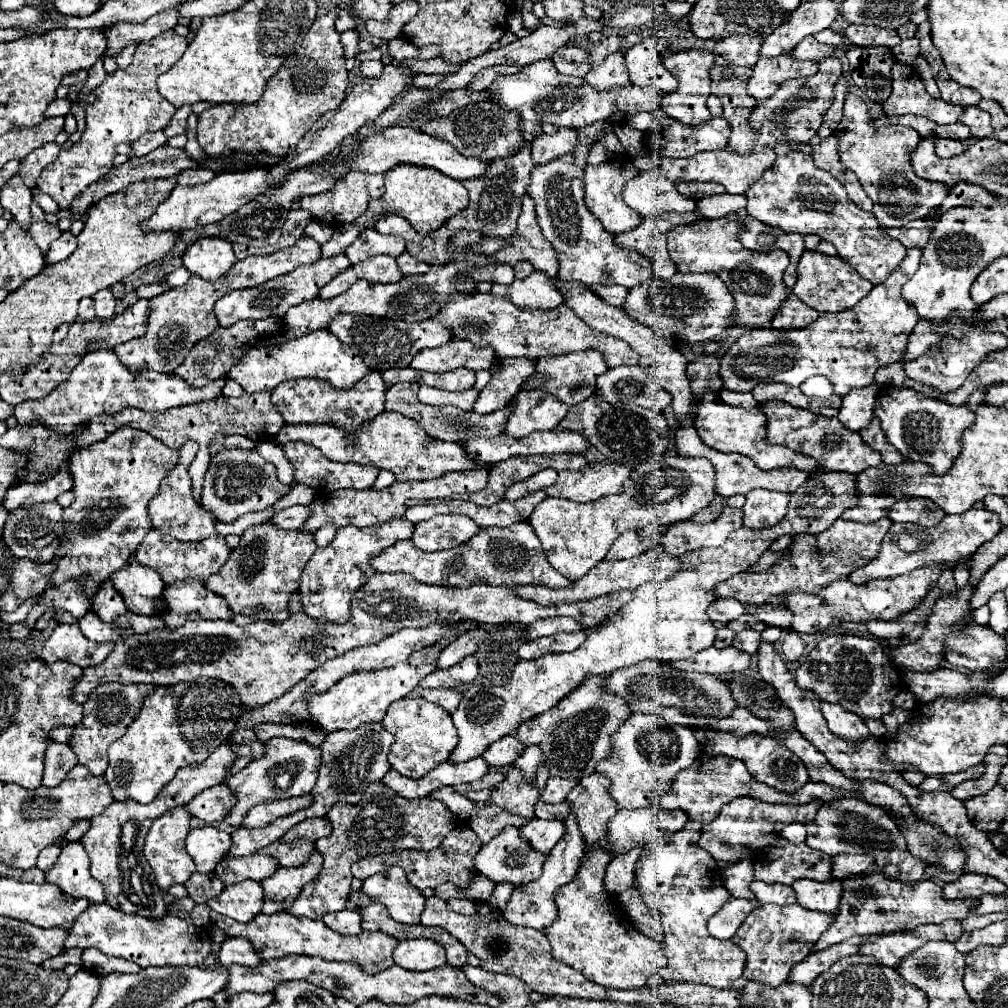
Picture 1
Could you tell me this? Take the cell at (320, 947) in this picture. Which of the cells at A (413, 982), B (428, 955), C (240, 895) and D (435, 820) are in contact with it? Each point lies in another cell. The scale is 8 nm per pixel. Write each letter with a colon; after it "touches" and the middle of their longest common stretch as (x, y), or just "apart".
A: touches (330, 960)
B: touches (392, 952)
C: touches (235, 919)
D: touches (302, 916)

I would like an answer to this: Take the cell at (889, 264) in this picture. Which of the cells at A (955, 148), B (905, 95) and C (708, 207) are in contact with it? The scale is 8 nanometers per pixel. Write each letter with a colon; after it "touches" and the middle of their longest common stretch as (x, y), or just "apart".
A: apart
B: apart
C: touches (746, 202)

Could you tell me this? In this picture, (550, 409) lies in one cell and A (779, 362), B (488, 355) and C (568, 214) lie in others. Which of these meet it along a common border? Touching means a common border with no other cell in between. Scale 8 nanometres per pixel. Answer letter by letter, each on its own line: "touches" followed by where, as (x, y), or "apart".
A: apart
B: apart
C: apart

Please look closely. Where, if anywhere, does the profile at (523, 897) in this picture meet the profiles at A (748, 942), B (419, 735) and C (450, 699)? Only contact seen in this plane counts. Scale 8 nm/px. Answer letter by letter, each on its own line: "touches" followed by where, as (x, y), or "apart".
A: apart
B: apart
C: apart

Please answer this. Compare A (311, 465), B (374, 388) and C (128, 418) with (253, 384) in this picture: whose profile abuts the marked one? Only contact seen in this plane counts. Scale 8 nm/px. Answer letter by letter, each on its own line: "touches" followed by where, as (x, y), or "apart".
A: apart
B: touches (322, 379)
C: touches (257, 392)

